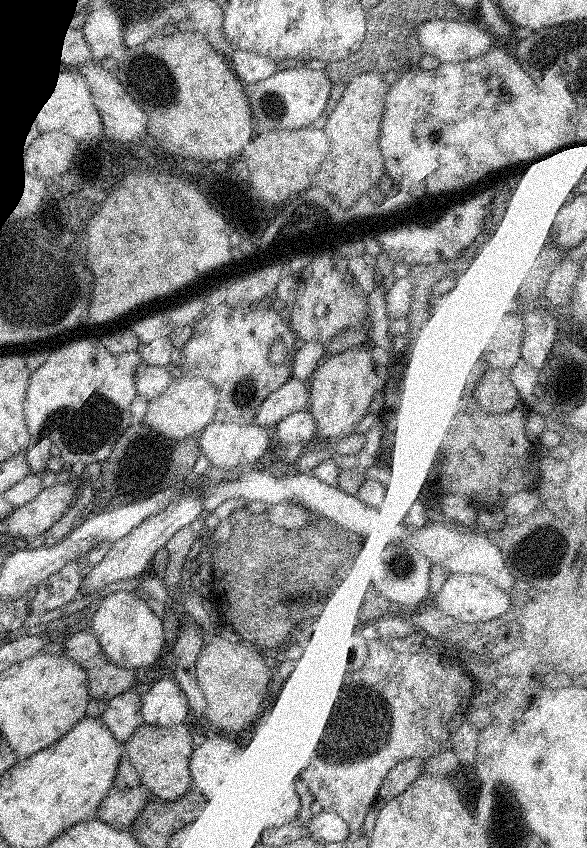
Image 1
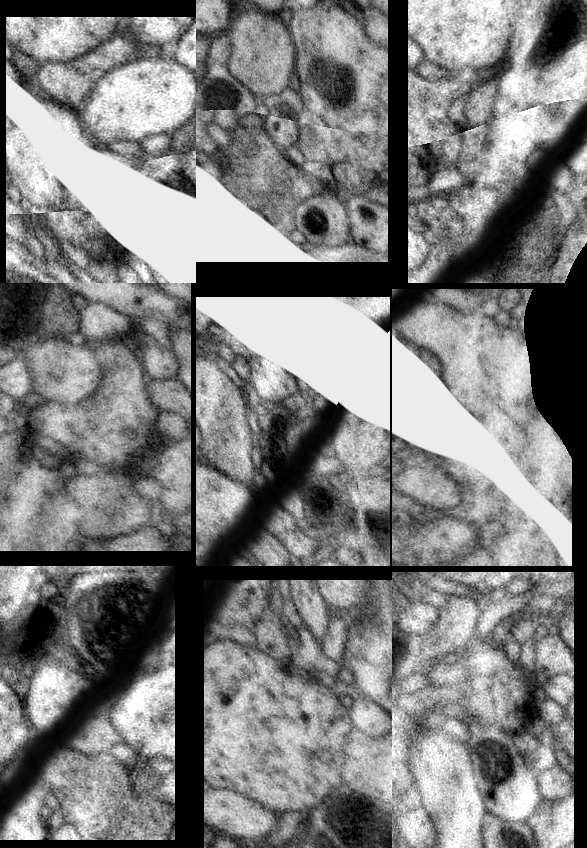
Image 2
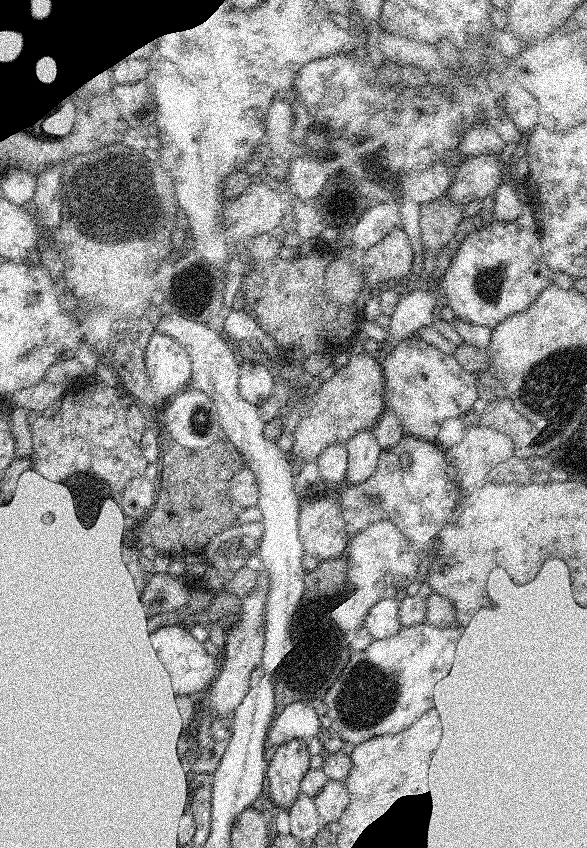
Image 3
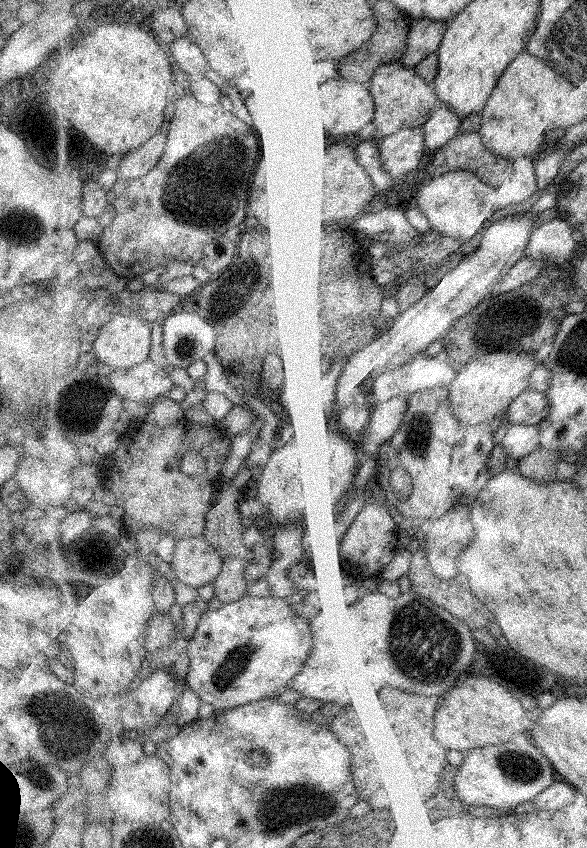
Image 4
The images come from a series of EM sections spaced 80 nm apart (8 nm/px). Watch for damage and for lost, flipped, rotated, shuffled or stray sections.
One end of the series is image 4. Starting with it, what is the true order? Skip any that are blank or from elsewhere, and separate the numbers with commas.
4, 1, 3, 2

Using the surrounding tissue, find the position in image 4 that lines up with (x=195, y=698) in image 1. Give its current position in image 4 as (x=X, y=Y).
(x=376, y=162)

